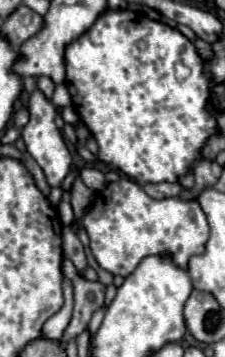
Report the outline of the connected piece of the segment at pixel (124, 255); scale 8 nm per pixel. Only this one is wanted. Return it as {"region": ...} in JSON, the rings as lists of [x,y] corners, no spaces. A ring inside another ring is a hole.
{"region":[[[127,177],[109,183],[105,191],[95,195],[91,209],[83,217],[83,227],[89,233],[89,247],[99,267],[121,277],[129,277],[149,255],[169,255],[175,267],[187,271],[189,259],[201,255],[209,239],[209,225],[197,201],[157,201],[149,197],[139,183]]]}

